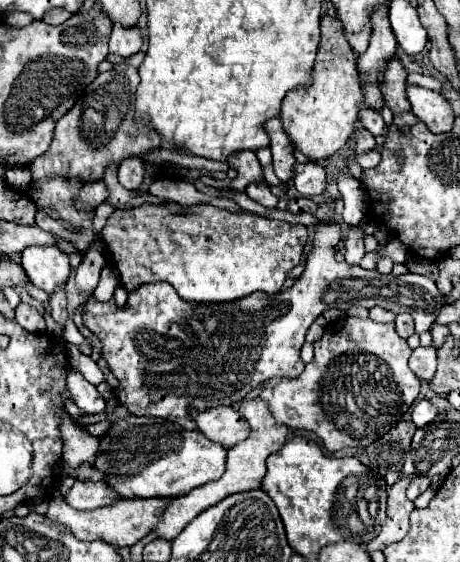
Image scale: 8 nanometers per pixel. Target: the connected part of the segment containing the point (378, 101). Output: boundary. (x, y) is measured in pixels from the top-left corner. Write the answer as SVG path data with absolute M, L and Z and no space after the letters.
M369 77L369 81L371 81L371 87L365 89L365 105L367 105L369 109L381 113L381 109L383 109L383 105L385 105L383 95L381 95L381 89L377 89L377 81L373 81L373 77Z

